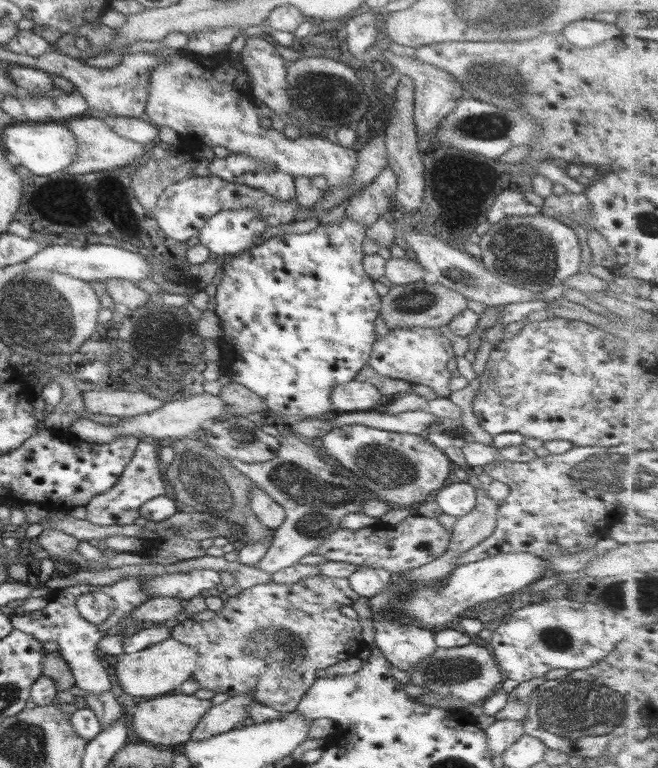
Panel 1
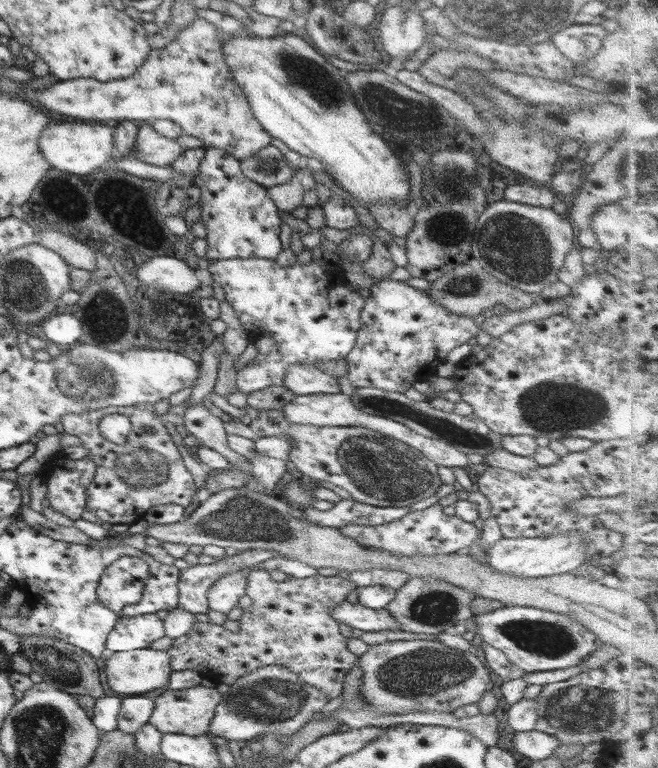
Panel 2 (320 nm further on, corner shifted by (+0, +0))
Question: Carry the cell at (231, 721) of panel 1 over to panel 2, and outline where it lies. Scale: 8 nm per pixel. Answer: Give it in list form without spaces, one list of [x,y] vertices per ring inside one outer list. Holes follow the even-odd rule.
[[[261,666],[254,672],[237,678],[221,703],[215,708],[207,734],[213,734],[218,742],[248,741],[259,734],[291,737],[319,713],[328,702],[317,688],[305,685],[297,676],[281,666]]]

